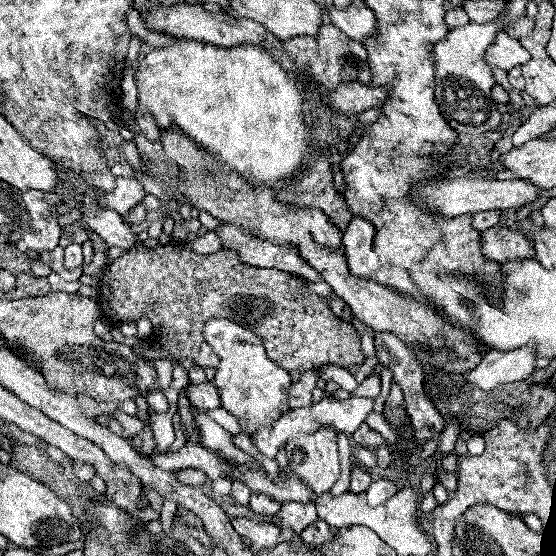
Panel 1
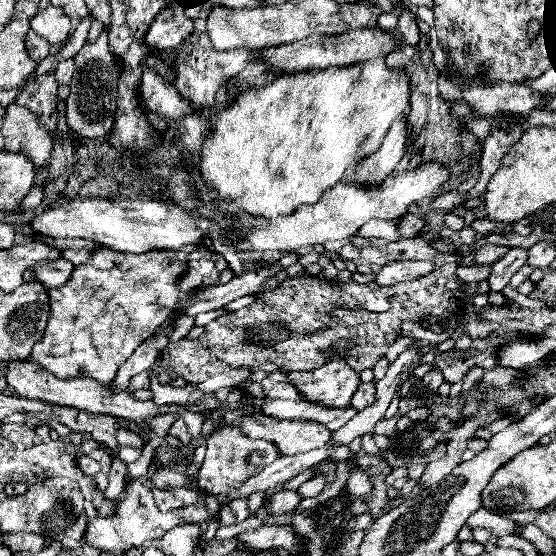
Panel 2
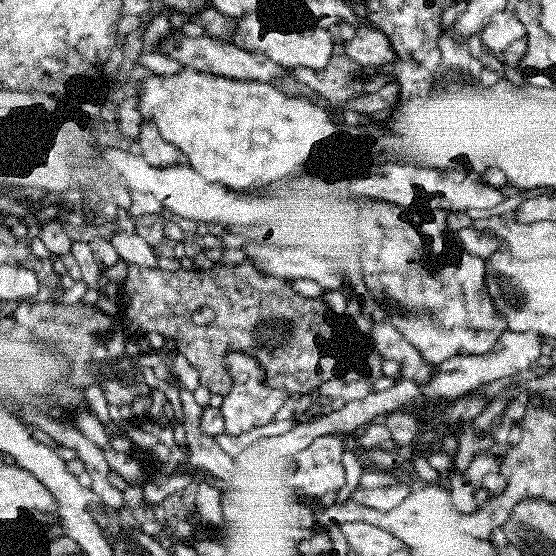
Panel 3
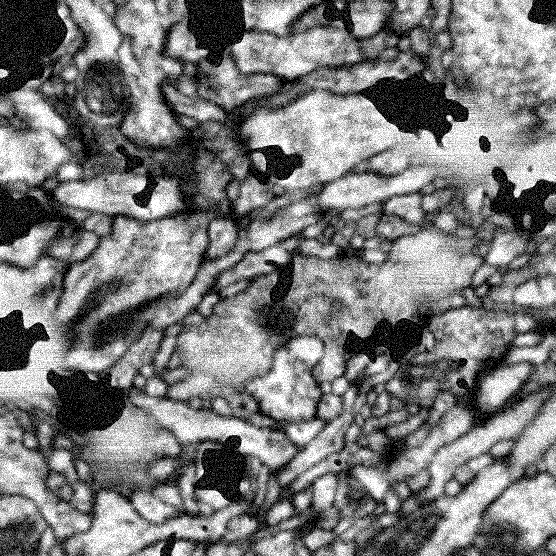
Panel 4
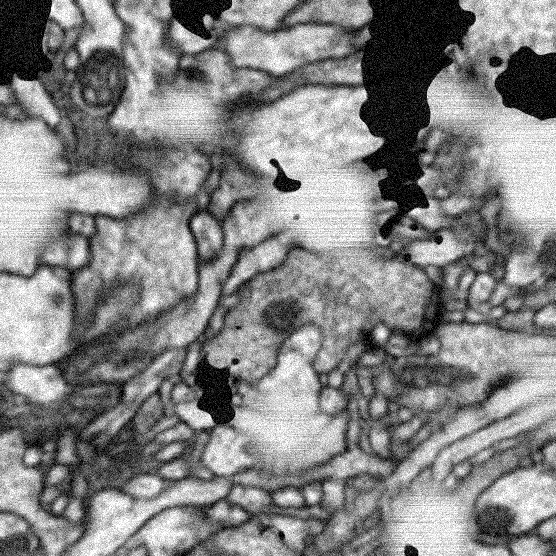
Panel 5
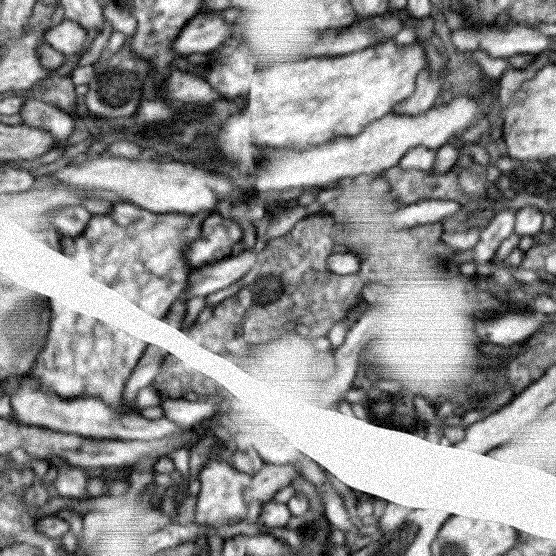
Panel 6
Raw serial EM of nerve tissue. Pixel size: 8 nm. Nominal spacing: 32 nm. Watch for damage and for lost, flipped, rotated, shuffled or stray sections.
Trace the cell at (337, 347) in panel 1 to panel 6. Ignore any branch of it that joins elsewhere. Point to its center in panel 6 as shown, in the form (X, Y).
(280, 289)

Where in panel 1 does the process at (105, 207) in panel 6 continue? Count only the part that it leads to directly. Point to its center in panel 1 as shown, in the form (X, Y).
(484, 219)

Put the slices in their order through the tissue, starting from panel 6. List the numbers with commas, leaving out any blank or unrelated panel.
6, 2, 3, 4, 5, 1

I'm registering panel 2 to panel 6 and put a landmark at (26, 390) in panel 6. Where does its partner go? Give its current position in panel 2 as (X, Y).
(23, 371)

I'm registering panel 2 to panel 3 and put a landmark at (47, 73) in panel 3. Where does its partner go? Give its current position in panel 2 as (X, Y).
(485, 63)

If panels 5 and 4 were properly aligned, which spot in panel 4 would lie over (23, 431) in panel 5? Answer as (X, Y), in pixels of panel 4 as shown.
(15, 415)

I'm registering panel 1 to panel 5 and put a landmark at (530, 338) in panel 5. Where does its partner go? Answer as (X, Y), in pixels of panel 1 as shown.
(12, 305)

